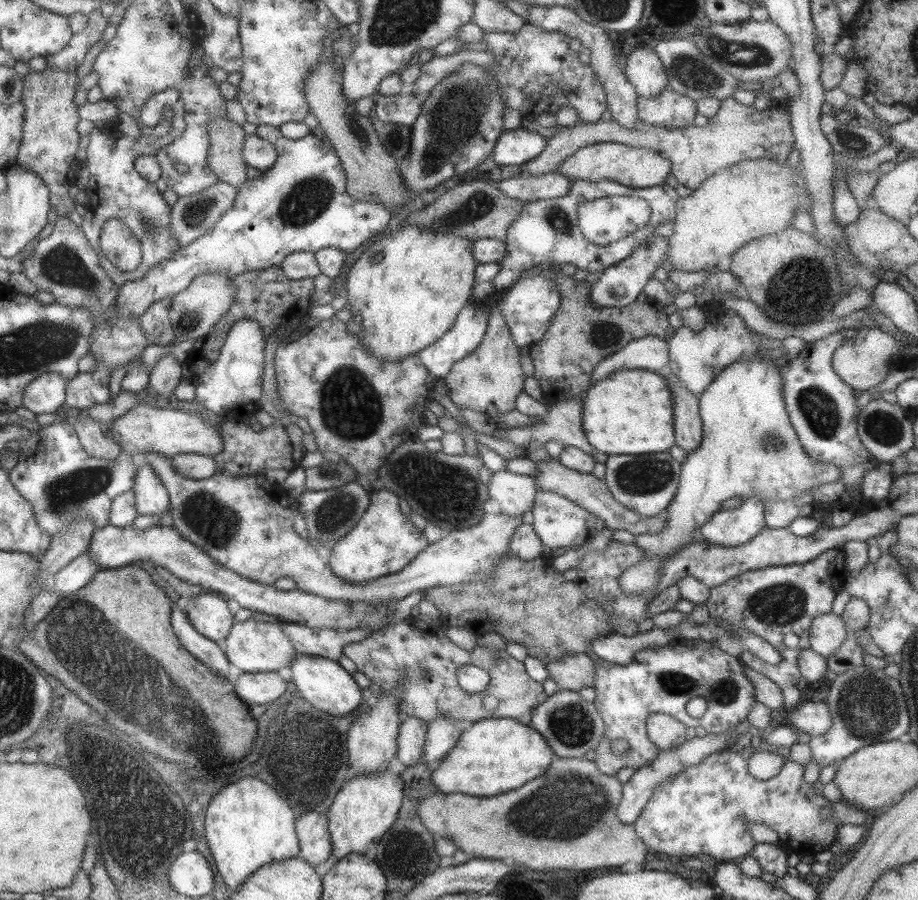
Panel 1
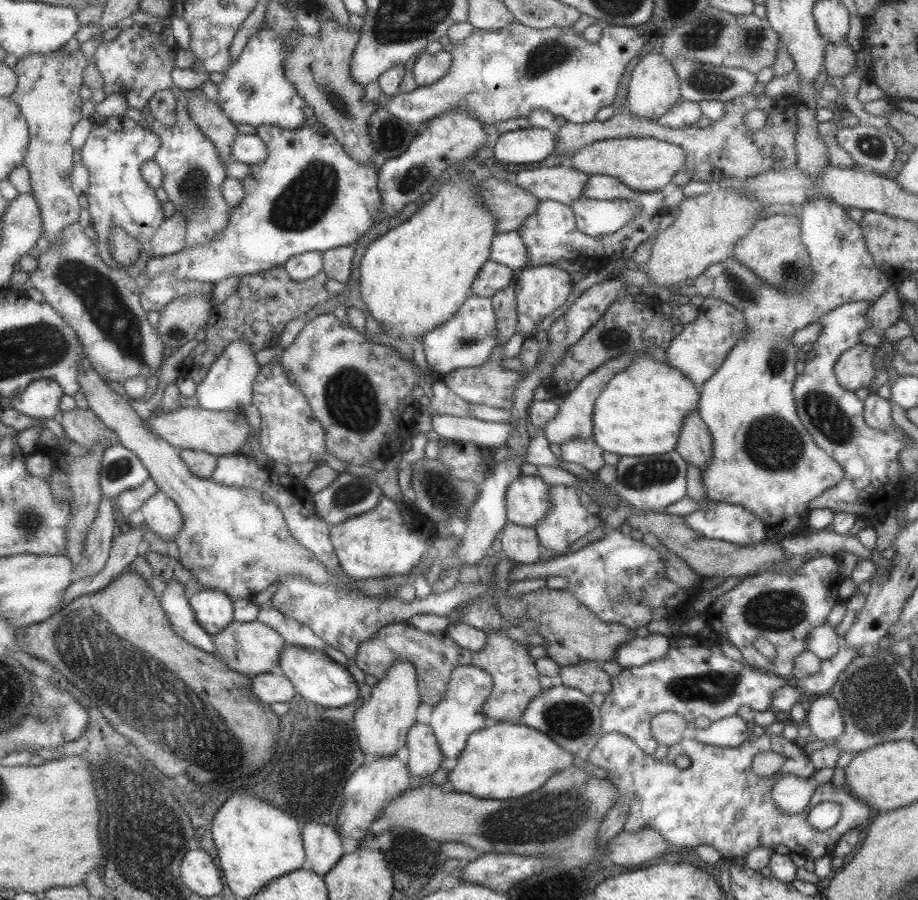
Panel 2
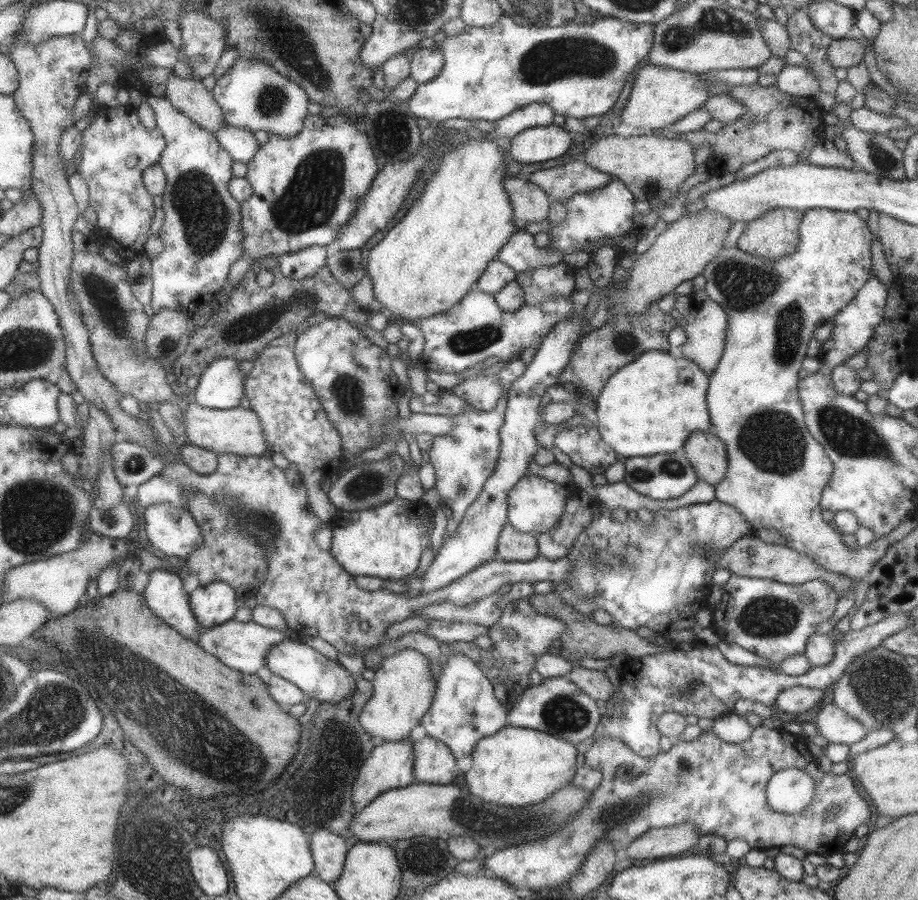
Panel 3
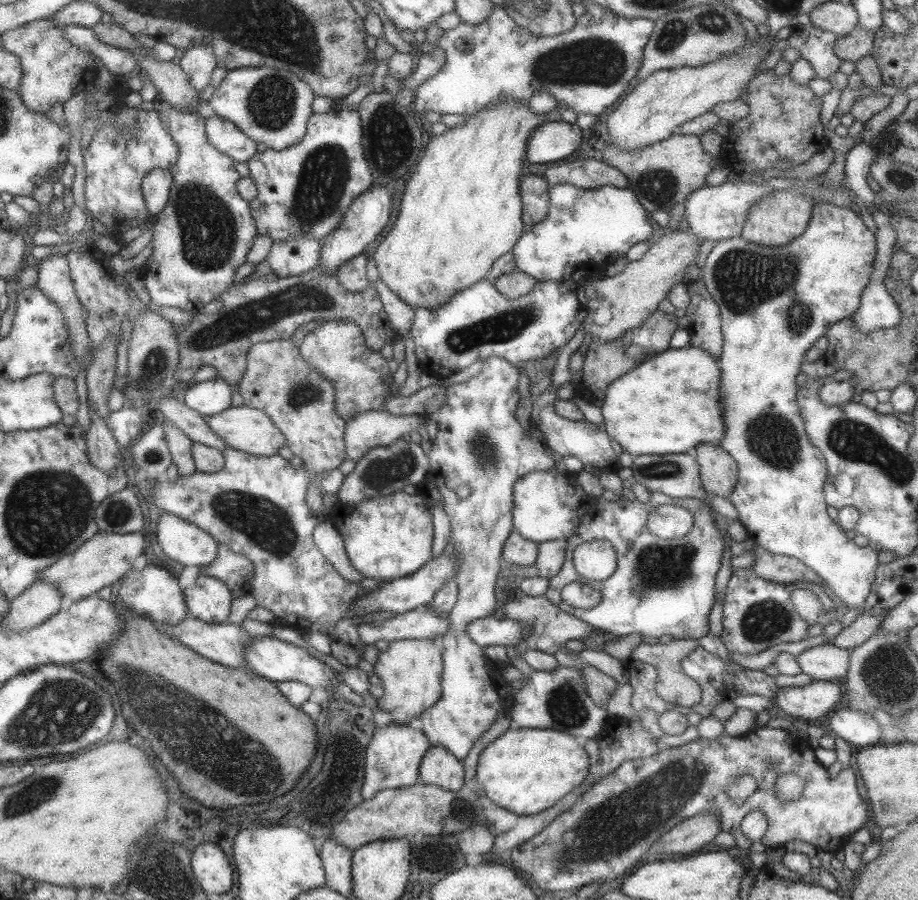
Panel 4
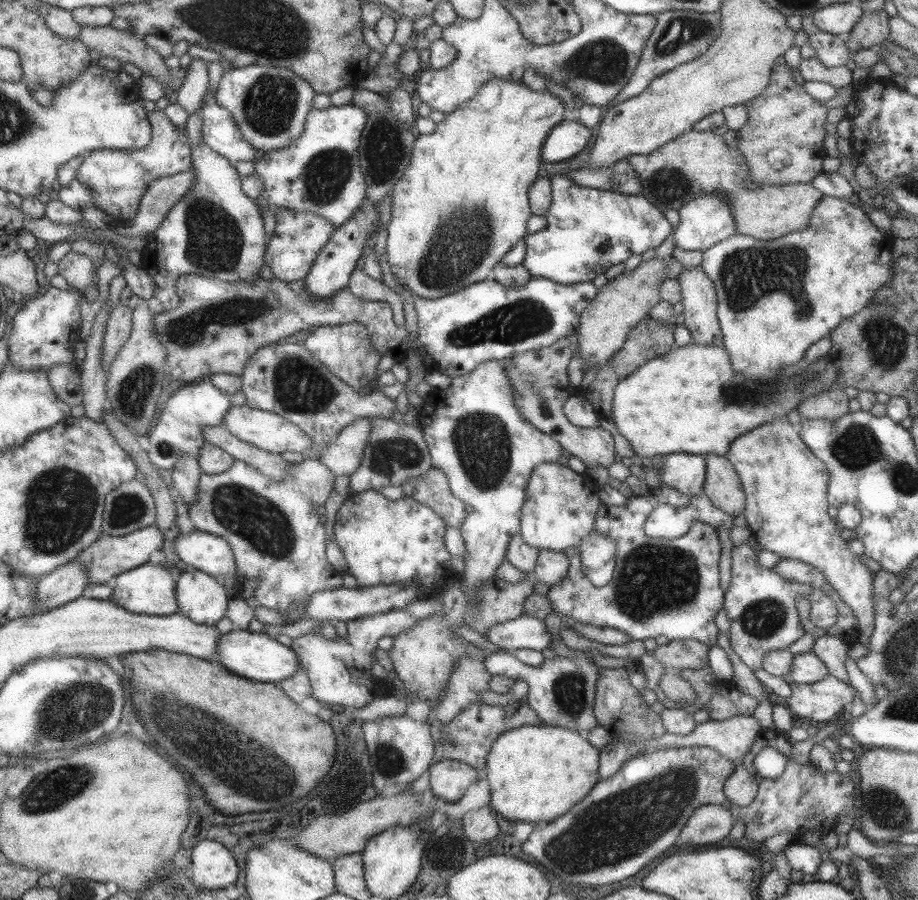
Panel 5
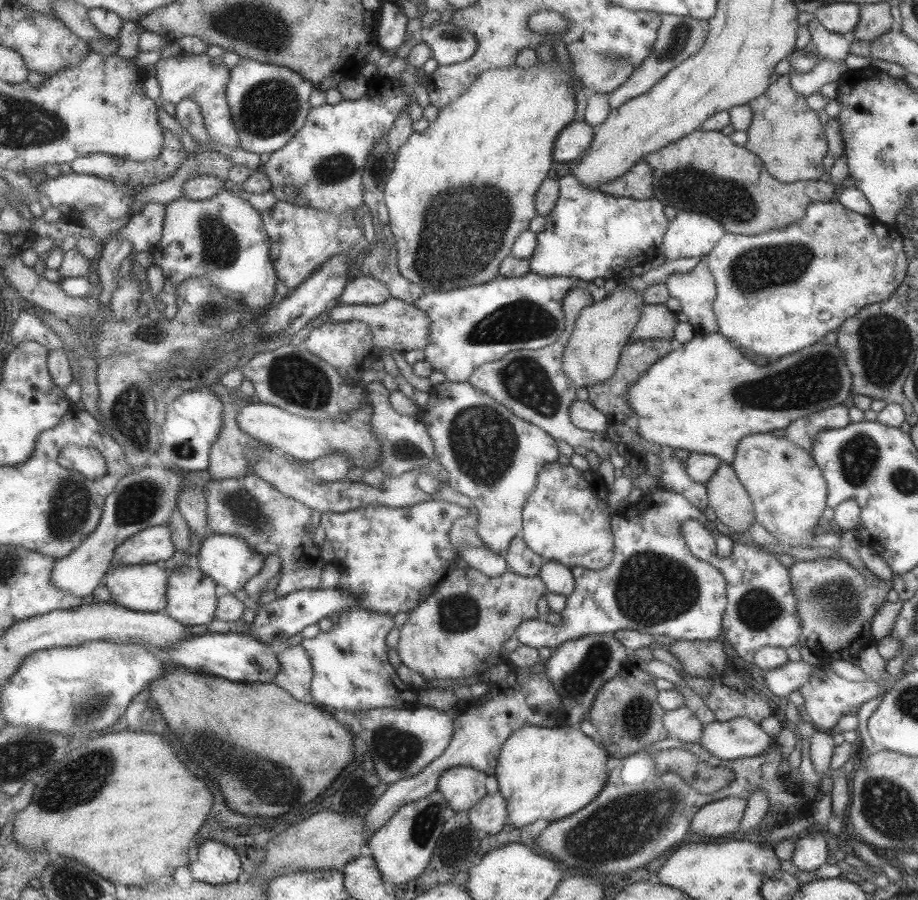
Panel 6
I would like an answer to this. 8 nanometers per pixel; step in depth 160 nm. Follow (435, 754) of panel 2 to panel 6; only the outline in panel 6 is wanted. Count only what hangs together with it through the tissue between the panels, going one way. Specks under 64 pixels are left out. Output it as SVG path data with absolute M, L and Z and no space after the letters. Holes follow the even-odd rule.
M454 766L444 770L438 778L436 790L444 797L448 807L453 811L466 811L486 794L486 778L488 775L471 767Z

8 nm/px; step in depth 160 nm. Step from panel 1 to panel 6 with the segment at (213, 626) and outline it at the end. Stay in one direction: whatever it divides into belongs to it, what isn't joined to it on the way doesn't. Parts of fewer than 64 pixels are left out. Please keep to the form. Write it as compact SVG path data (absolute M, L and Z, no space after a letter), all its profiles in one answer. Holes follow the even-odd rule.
M181 565L181 567L173 567L173 573L168 575L166 591L165 591L165 612L167 616L171 616L177 623L185 624L185 626L195 626L195 624L208 624L215 617L215 605L217 605L218 587L206 574L199 569L189 568L189 566Z

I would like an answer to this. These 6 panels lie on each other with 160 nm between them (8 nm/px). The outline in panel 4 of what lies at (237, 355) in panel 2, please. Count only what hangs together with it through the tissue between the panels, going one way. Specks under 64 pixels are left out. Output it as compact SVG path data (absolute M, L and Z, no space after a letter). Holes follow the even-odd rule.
M217 374L188 387L183 404L201 416L217 414L231 407L233 390L233 386Z

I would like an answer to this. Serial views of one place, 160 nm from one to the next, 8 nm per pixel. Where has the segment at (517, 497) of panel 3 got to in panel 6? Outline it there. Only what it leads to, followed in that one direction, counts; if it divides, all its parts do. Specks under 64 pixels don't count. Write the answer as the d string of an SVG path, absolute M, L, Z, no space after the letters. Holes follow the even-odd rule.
M545 463L538 472L534 489L522 510L522 537L524 543L544 559L556 560L569 568L580 566L601 572L614 555L607 509L607 486L601 481L601 500L585 488L585 478L573 466Z

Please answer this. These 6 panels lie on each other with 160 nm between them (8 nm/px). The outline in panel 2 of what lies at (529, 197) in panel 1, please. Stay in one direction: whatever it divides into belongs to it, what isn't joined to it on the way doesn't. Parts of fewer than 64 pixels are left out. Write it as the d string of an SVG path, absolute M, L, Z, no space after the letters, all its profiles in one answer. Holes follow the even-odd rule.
M534 167L517 172L513 185L529 192L537 201L555 200L570 206L576 199L582 197L583 186L588 176L570 167Z

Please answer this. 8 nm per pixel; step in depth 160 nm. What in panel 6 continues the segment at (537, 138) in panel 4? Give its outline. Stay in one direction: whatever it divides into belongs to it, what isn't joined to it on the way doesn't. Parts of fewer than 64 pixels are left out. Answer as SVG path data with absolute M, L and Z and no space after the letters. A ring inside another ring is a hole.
M584 121L571 122L557 134L553 146L555 162L569 162L581 159L591 145L593 128Z

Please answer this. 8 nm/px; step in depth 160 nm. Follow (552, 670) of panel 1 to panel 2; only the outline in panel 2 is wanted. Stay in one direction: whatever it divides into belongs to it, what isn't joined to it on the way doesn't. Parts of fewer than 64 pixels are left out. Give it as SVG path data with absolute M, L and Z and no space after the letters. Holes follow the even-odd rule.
M590 660L559 667L556 682L569 688L576 688L587 696L593 692L605 694L611 688L611 683L609 676L600 667L600 663Z

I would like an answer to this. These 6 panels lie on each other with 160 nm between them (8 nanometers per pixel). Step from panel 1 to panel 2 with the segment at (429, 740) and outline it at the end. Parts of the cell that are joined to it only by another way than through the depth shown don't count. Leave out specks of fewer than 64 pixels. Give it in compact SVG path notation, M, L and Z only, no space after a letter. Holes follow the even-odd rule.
M459 665L451 671L444 697L433 706L428 721L443 757L457 758L465 748L469 733L492 723L480 709L491 689L492 677L479 668Z

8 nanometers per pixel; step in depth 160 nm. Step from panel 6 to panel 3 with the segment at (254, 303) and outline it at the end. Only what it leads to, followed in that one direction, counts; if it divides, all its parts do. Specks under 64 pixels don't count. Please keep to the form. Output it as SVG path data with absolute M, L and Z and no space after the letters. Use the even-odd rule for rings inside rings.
M134 28L129 29L122 29L118 32L117 36L112 38L112 43L123 50L126 50L128 54L128 63L123 63L122 65L115 65L115 70L119 75L120 82L122 82L123 88L127 91L130 90L137 90L139 94L141 94L141 100L145 100L147 104L152 108L154 112L156 128L161 132L161 137L165 140L165 148L163 148L163 152L161 152L161 158L159 158L159 162L157 165L162 169L162 172L165 174L166 184L163 190L163 194L161 194L161 202L162 206L161 209L164 212L164 219L162 225L159 230L159 236L162 238L164 247L161 251L161 254L157 254L157 257L153 257L149 259L151 262L151 275L150 279L152 280L152 289L151 289L151 296L150 296L150 306L152 310L156 313L159 312L161 309L173 309L173 310L180 310L186 311L188 314L191 314L199 305L206 304L209 305L209 302L214 299L214 295L222 290L223 283L227 277L229 272L229 267L235 261L237 261L242 256L242 246L240 245L241 239L243 238L241 229L240 229L240 220L241 220L241 213L240 213L240 204L237 203L237 200L234 200L231 195L229 195L229 190L227 189L227 184L229 184L229 180L231 180L232 176L232 159L223 151L217 140L215 139L214 134L210 134L205 129L199 128L199 126L193 124L191 120L188 120L188 116L181 114L176 108L173 108L173 105L167 100L166 92L164 83L151 85L149 82L144 81L139 76L139 72L145 68L149 68L152 66L150 62L142 61L140 57L140 53L144 51L149 44L153 44L156 40L161 40L163 37L161 35L158 36L146 36L144 37L139 31L136 31Z

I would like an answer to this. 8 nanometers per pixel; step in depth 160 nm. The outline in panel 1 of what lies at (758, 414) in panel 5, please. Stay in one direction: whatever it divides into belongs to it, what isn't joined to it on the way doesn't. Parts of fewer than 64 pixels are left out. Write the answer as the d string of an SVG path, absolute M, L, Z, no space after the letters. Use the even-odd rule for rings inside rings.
M617 369L585 392L580 425L596 452L606 455L659 453L674 445L673 398L661 372Z

